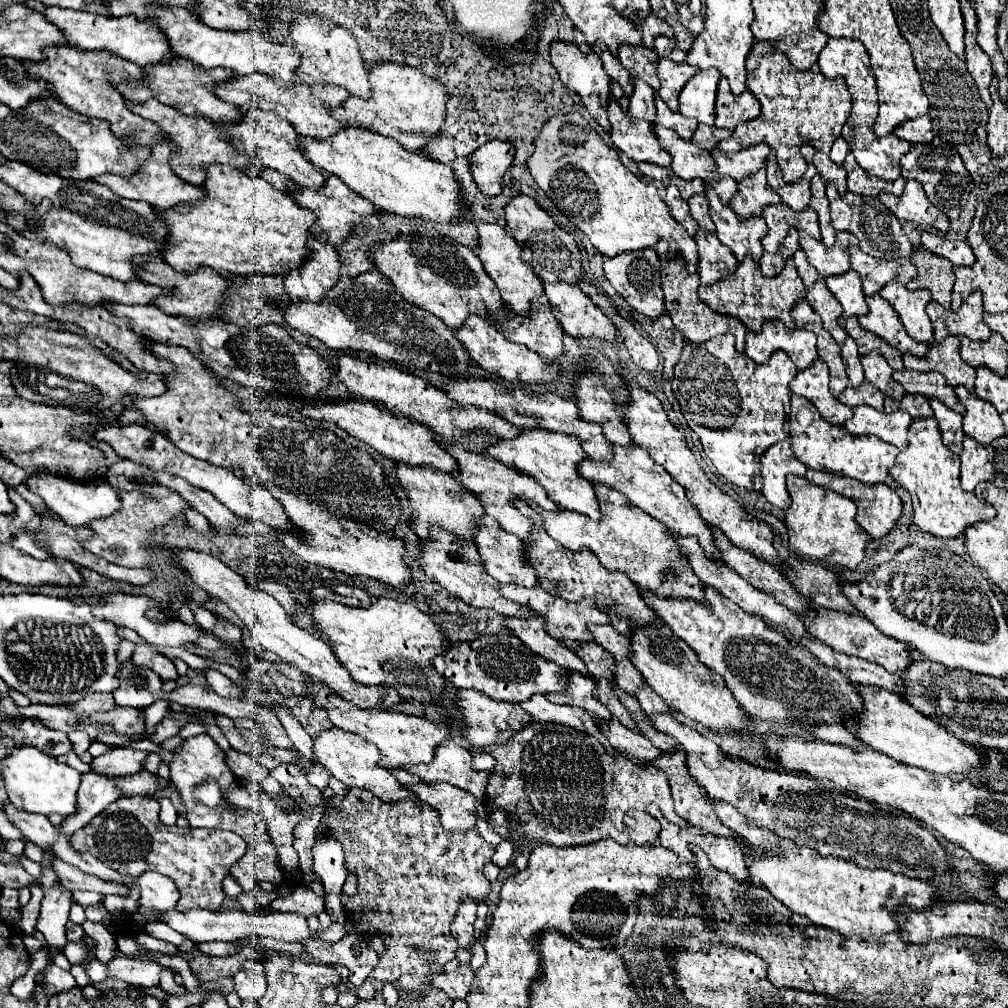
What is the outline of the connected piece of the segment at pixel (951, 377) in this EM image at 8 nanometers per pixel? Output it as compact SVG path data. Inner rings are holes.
M947 336L941 344L929 344L929 352L925 358L917 358L913 354L903 354L905 368L917 372L941 372L949 386L965 386L973 390L975 386L975 368L965 364L959 356L959 338Z

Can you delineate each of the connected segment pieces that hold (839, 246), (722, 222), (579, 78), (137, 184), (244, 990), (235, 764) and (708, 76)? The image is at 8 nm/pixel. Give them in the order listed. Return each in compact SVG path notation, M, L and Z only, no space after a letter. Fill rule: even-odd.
M799 232L799 244L807 254L809 264L813 264L821 276L841 276L851 270L849 266L849 246L857 246L857 238L849 232L837 232L837 242L827 248L823 242L811 240L805 232Z
M707 188L709 198L709 216L717 226L717 238L733 252L733 256L743 262L745 256L751 256L755 264L763 254L761 238L767 234L767 226L763 218L755 220L739 220L731 208L727 208L713 192Z
M551 42L551 64L555 66L557 74L559 74L559 80L573 92L579 94L583 106L591 112L591 116L597 120L597 124L609 132L609 122L607 122L607 106L609 106L609 100L611 100L611 90L609 90L609 84L611 84L611 78L609 74L603 70L603 64L599 60L599 56L595 52L581 52L577 48L577 44L565 44L565 42Z
M157 138L157 142L149 144L149 148L151 148L151 156L141 164L141 168L139 168L139 172L135 172L135 176L127 176L127 178L123 178L123 176L97 176L95 182L109 186L117 196L123 196L129 200L145 200L157 210L167 210L179 202L191 202L191 200L199 200L203 196L203 192L197 186L191 186L189 182L175 176L175 172L171 172L169 154L173 152L173 148L167 138Z
M245 960L243 968L233 974L233 988L239 998L243 998L243 1000L245 998L259 1000L261 996L265 996L267 982L265 982L263 964L255 962L255 960Z
M231 749L227 752L227 765L240 779L261 782L269 776L269 770L257 763L250 755Z
M699 70L679 94L679 112L687 118L695 118L701 124L713 126L715 122L715 94L719 84L719 72Z

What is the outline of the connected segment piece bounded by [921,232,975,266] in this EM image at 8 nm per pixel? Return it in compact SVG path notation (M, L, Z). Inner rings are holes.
M923 232L921 246L937 256L947 258L953 266L973 266L975 264L975 256L967 242L953 242L953 240L945 240L935 234Z

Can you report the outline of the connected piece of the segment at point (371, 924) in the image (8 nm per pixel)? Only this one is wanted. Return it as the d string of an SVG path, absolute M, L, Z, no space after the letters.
M349 788L347 796L333 796L329 800L329 808L321 820L321 826L315 832L315 838L321 838L321 832L343 844L345 852L345 868L349 874L357 876L357 894L347 896L341 892L341 904L347 920L353 924L361 924L367 934L379 934L385 944L385 952L379 954L379 964L373 968L369 978L355 988L361 1000L369 1000L379 992L387 982L391 982L397 992L405 998L427 996L431 992L431 984L423 984L421 990L403 990L397 982L403 974L411 976L433 976L441 974L443 966L455 958L459 948L457 940L451 936L449 926L453 922L455 908L459 908L459 896L467 892L467 896L475 896L475 900L487 900L491 892L489 880L483 876L483 866L491 860L495 848L489 846L477 830L469 832L443 832L439 824L439 816L427 808L427 804L419 804L419 800L399 800L399 802L381 802L371 796L371 792L363 792L359 788Z

